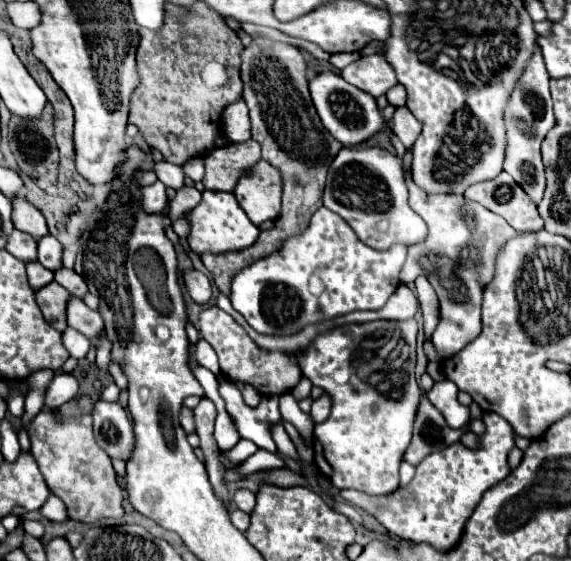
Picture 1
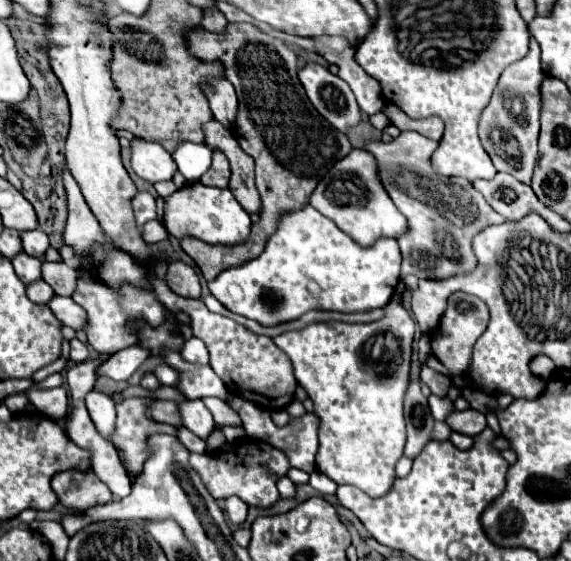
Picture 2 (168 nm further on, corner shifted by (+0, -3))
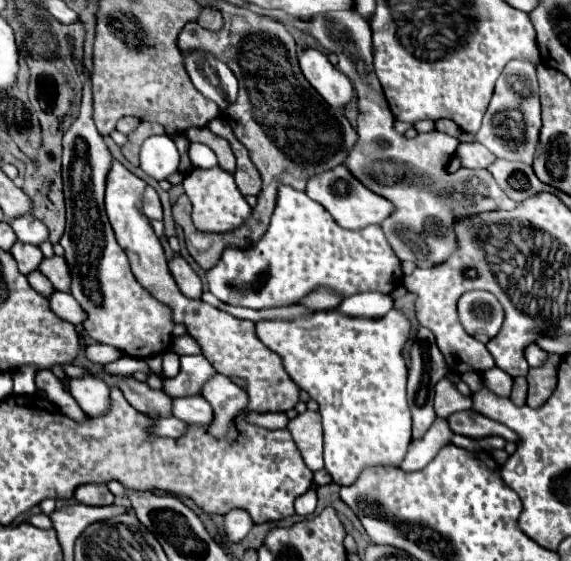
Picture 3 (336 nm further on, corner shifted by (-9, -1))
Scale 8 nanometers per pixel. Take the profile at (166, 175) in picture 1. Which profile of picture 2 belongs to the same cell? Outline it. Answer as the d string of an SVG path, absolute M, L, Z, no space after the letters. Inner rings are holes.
M132 139L132 169L150 183L170 181L176 173L172 155L158 143Z

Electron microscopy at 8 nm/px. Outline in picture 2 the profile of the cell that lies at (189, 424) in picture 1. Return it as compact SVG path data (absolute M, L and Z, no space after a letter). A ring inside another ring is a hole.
M154 401L152 407L152 419L158 423L170 423L174 427L182 427L180 423L180 411L174 401Z

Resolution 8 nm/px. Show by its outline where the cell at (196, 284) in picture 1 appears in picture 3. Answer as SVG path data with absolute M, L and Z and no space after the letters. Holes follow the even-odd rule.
M175 255L171 261L169 261L169 271L173 275L173 279L177 281L177 287L179 291L189 297L189 299L201 299L201 279L195 275L195 271L189 267L189 263L181 257L181 255Z

